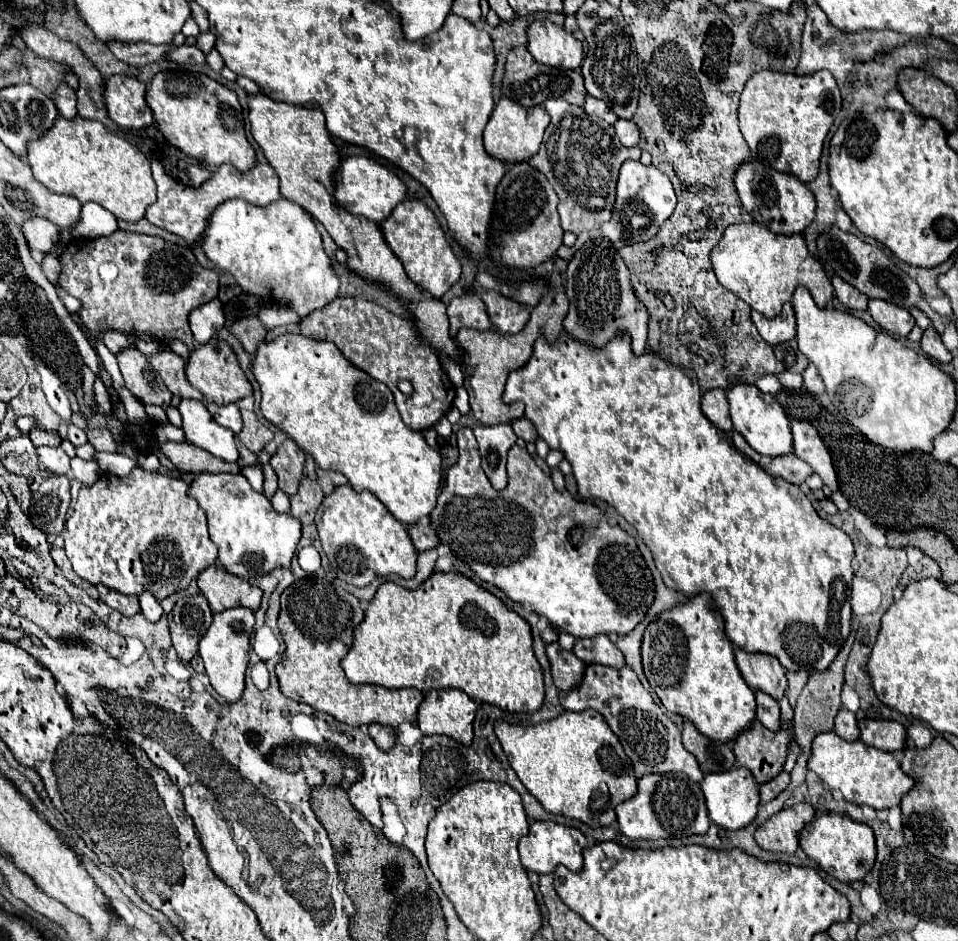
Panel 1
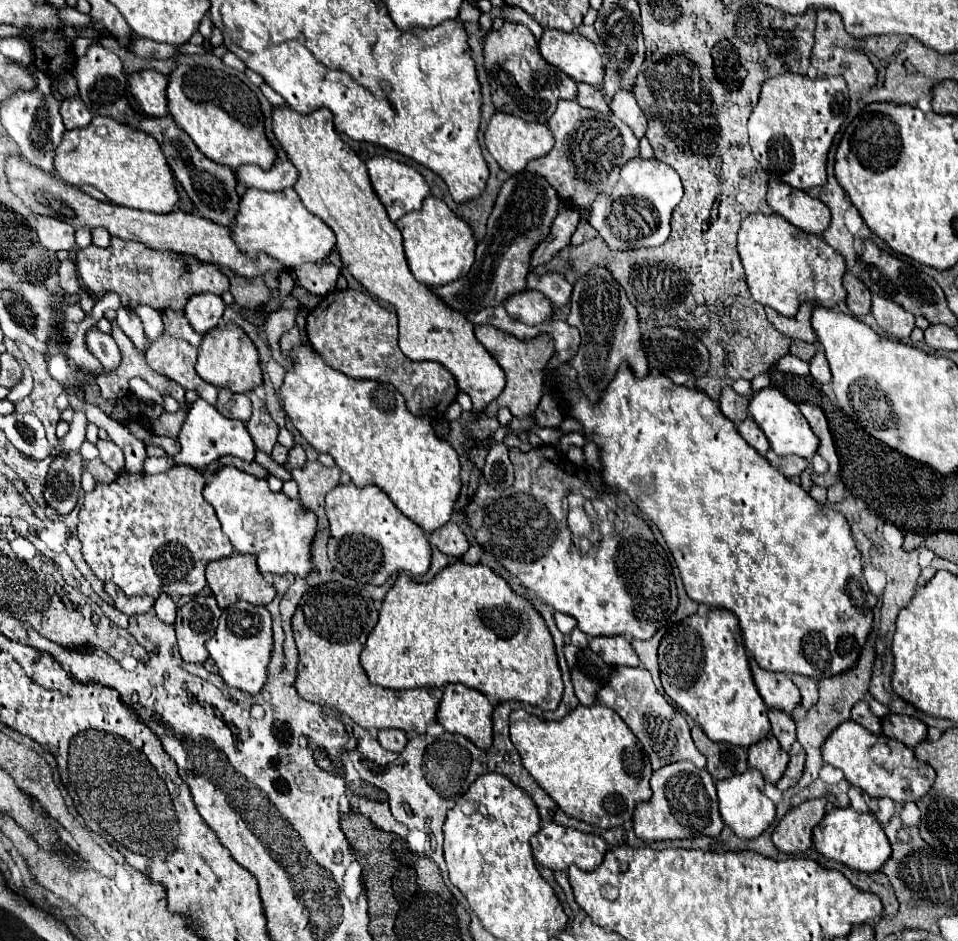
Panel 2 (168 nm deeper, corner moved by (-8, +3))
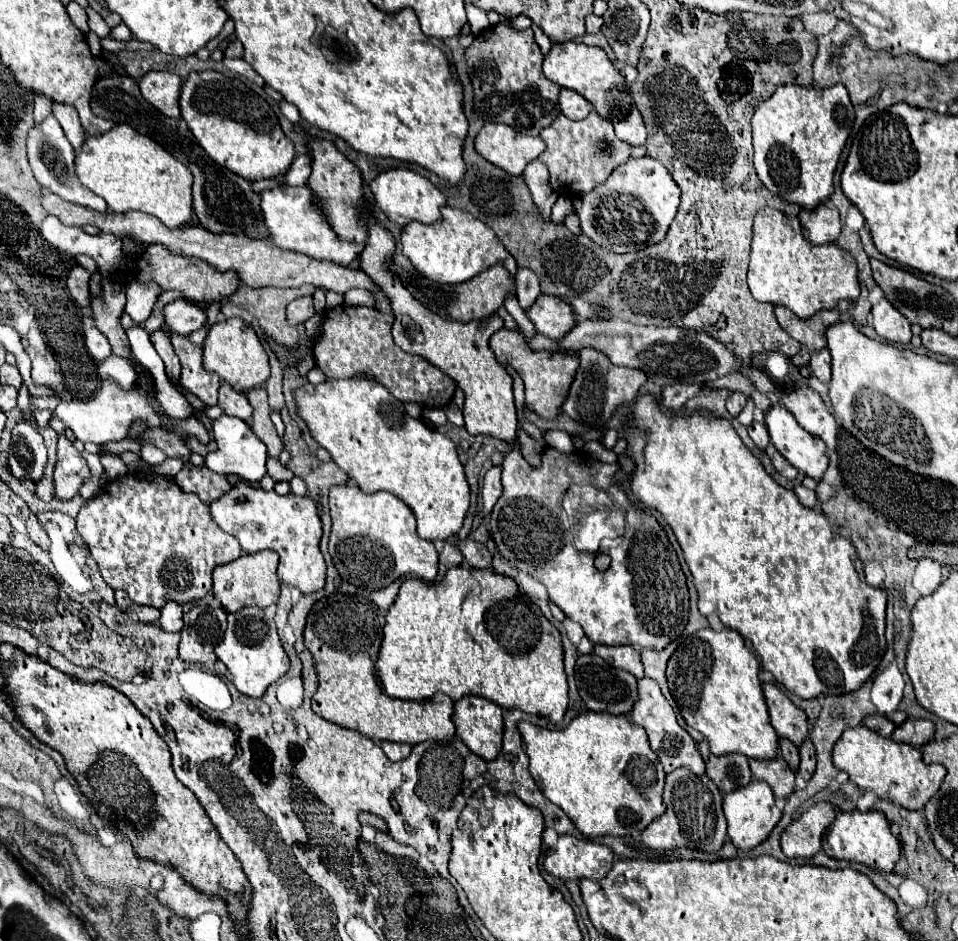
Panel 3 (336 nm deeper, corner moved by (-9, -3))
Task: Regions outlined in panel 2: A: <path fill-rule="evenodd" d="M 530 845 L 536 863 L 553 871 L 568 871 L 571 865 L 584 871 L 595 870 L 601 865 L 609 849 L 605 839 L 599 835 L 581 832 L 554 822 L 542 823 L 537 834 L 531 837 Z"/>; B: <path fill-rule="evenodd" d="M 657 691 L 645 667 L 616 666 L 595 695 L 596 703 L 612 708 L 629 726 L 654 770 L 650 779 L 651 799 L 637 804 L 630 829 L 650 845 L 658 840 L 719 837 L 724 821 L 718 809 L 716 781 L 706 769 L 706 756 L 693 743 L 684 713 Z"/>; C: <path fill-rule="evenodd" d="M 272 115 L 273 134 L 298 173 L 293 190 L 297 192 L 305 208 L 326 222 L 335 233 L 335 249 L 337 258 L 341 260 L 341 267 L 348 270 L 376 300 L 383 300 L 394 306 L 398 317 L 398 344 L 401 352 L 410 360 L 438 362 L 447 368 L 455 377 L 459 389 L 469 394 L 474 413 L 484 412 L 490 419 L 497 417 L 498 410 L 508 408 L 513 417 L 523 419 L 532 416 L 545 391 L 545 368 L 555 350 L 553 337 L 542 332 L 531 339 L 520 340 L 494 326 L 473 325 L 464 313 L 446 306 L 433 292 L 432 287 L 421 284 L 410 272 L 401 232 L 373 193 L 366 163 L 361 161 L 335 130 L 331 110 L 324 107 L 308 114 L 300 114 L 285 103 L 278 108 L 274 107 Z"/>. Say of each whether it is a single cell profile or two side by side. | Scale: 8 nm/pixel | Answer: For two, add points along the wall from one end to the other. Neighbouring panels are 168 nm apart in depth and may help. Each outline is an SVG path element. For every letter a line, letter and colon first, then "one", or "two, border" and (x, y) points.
A: one
B: two, border (705, 769), (697, 767), (691, 761), (680, 760), (666, 763), (654, 771)
C: two, border (474, 325), (474, 337), (501, 368), (505, 379), (499, 395), (483, 411)

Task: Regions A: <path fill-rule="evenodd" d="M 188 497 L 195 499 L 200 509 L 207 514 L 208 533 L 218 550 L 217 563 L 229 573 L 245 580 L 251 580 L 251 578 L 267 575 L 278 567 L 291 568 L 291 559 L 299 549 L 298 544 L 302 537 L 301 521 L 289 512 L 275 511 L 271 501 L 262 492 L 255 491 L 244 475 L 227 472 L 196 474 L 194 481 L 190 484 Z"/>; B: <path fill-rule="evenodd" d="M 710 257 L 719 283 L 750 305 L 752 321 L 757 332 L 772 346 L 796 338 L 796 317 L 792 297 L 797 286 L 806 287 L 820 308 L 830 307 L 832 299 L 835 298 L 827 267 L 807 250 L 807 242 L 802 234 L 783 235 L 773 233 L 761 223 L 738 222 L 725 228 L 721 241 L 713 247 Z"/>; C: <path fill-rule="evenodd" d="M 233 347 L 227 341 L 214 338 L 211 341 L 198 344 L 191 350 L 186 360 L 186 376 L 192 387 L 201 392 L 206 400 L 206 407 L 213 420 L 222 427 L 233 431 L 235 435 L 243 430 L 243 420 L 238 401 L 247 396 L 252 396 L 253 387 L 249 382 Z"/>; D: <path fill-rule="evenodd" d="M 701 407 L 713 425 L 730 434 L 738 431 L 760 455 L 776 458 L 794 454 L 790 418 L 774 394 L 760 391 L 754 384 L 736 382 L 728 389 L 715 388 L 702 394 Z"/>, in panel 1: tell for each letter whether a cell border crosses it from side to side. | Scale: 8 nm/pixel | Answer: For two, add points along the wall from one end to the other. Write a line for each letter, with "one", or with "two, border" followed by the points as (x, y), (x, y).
A: one
B: two, border (791, 302), (787, 302), (775, 316), (770, 318), (757, 310), (752, 310)
C: two, border (206, 402), (211, 401), (218, 404), (226, 402), (236, 403)
D: two, border (727, 389), (725, 396), (729, 405), (730, 421), (734, 429)

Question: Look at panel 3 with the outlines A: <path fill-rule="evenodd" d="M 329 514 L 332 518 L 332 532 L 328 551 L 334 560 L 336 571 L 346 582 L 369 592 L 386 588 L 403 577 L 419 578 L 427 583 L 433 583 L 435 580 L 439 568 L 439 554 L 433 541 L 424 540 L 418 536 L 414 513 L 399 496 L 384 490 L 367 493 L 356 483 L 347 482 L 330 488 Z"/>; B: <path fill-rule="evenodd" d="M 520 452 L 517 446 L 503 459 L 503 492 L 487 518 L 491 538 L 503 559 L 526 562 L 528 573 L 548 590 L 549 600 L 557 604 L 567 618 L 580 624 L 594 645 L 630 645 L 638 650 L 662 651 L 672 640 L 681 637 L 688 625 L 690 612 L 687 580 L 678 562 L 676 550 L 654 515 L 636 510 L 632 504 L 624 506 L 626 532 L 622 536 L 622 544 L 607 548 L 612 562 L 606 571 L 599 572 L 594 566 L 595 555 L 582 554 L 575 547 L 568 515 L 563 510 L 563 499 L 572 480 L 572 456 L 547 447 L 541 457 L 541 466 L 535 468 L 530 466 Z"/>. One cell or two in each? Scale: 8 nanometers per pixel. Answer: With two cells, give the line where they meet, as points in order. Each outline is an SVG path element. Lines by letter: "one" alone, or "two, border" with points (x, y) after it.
A: one
B: one

